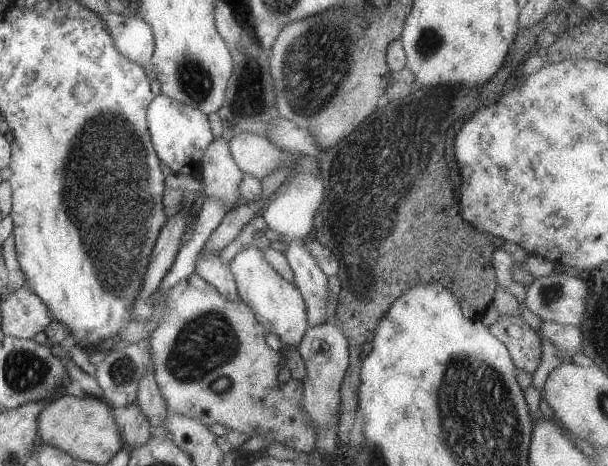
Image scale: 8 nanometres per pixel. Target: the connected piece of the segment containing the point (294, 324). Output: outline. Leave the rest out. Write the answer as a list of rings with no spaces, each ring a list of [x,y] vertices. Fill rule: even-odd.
[[[252,243],[236,254],[229,263],[235,277],[239,297],[246,302],[255,318],[262,323],[267,332],[277,335],[282,340],[284,347],[296,348],[309,328],[307,307],[301,289],[282,277],[271,263],[264,259],[260,248],[251,245]]]

